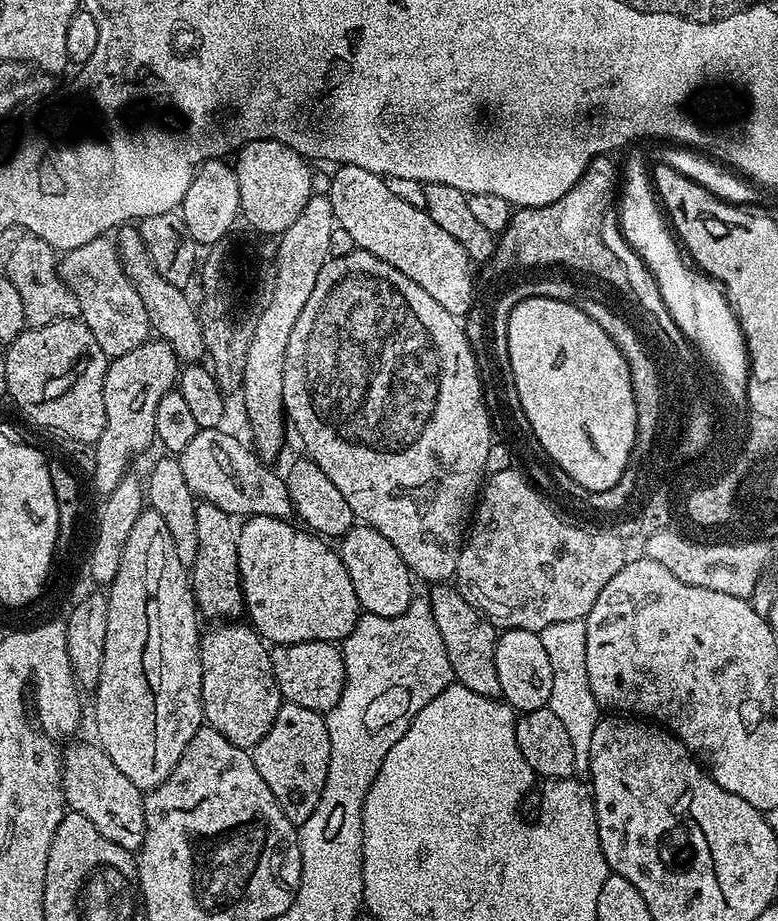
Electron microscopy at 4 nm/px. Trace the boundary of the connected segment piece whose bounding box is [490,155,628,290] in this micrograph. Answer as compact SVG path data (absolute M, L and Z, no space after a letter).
M607 155L596 157L577 179L576 185L562 194L560 200L537 208L517 207L504 232L498 236L490 268L500 272L504 264L508 268L544 268L547 264L565 264L568 268L587 272L589 277L618 290L618 278L628 278L628 275L622 262L618 262L618 258L606 250L606 242L602 242L604 215L613 207L618 196L616 168L608 160L611 159Z

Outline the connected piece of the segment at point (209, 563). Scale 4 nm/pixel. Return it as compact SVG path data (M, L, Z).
M205 504L196 505L198 518L198 558L194 558L190 569L190 587L196 597L196 606L204 612L212 622L232 622L236 616L245 611L244 591L240 581L238 568L238 535L237 521L226 510L218 510L218 506Z

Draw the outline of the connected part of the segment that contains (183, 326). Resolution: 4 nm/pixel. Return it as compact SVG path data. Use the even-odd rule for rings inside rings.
M124 226L119 229L114 243L120 254L120 261L130 278L130 282L138 290L138 296L142 298L142 306L146 306L148 323L151 331L161 340L167 340L175 350L177 359L182 362L200 362L205 359L203 342L203 327L197 316L197 309L193 301L188 301L188 292L183 288L174 286L158 274L150 254L140 237L139 227Z

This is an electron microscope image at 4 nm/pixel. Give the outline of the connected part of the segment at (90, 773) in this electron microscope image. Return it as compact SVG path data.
M69 743L62 752L65 805L71 811L82 814L82 818L87 818L102 838L110 838L110 842L129 850L140 849L146 834L145 793L134 786L134 782L130 782L130 778L126 778L114 762L110 762L99 743L76 743Z

